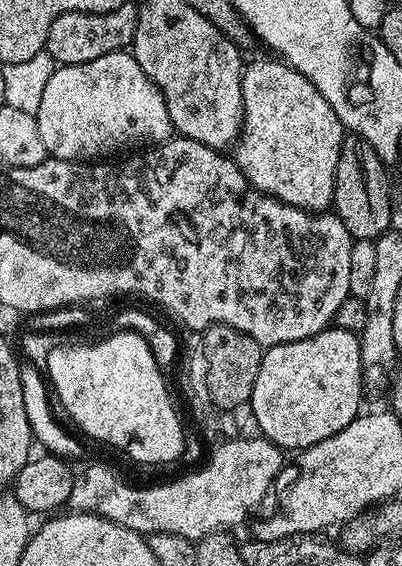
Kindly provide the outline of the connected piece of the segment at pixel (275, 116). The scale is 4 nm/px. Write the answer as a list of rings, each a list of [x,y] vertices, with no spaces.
[[[271,59],[249,63],[242,74],[244,127],[234,145],[234,159],[258,191],[320,214],[332,207],[334,174],[346,129],[307,78],[283,60]]]

